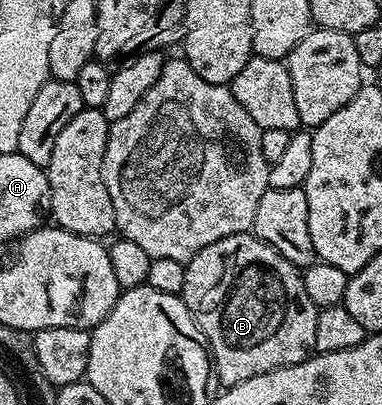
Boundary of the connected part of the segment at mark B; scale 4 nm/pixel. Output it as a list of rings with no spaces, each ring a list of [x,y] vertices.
[[[254,232],[217,239],[217,243],[209,243],[209,247],[197,251],[197,255],[193,255],[186,266],[181,296],[195,316],[203,339],[207,342],[213,358],[213,373],[217,381],[220,381],[220,386],[230,387],[245,383],[245,379],[296,365],[312,356],[320,308],[313,303],[313,299],[309,299],[309,291],[305,291],[301,270],[289,263],[285,255],[277,255],[277,251],[273,251],[273,247],[255,236]]]

